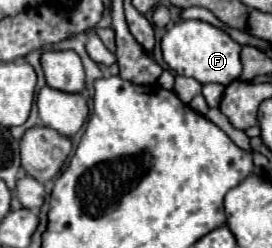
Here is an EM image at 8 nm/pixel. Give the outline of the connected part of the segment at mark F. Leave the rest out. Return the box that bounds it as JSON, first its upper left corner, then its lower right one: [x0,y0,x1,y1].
[161,20,241,86]

